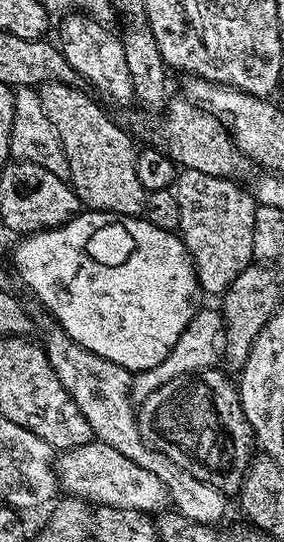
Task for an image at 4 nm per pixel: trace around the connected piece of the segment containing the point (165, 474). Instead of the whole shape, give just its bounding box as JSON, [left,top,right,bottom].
[43,319,229,525]

